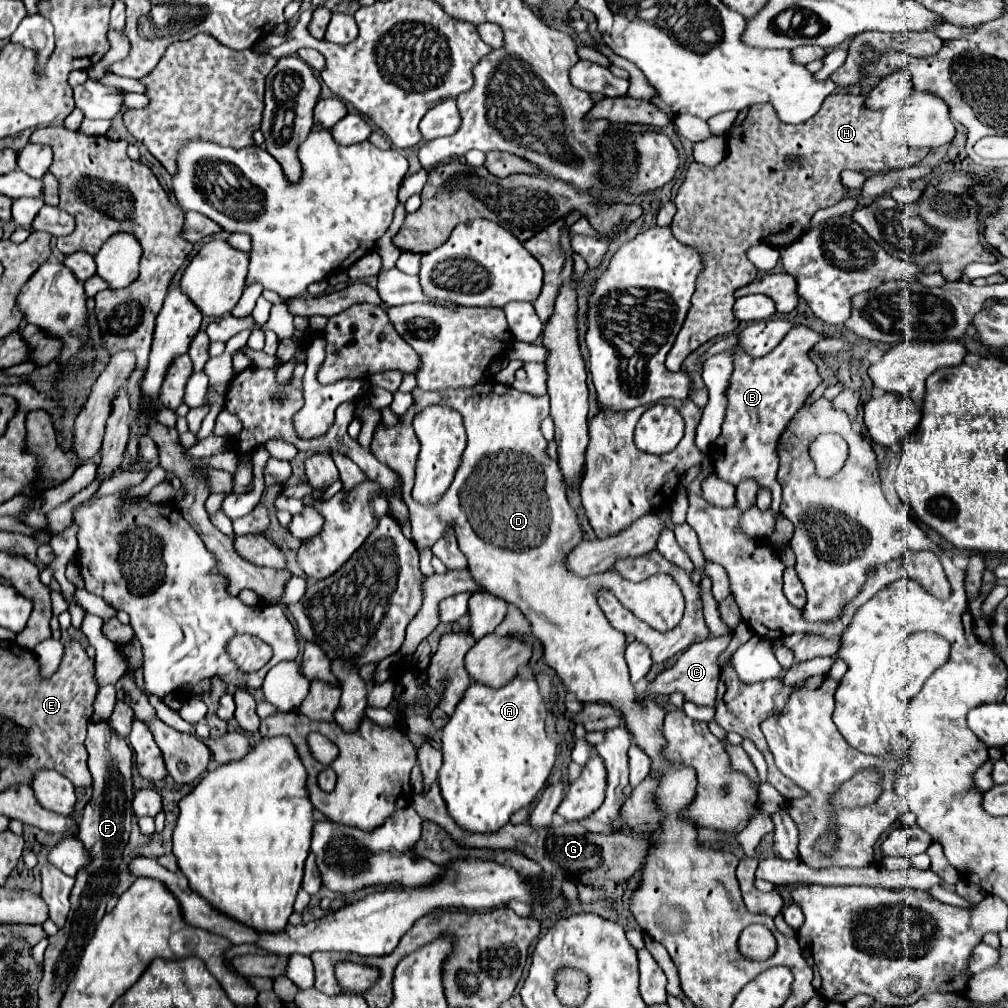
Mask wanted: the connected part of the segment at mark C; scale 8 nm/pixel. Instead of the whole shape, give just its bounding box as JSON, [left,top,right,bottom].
[645,635,733,705]

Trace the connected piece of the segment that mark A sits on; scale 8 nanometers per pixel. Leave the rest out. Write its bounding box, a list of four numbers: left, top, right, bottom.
[439,675,557,833]

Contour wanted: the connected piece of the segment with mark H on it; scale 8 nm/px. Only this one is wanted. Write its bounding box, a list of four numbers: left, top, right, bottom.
[665,93,931,371]

